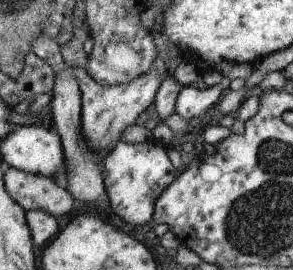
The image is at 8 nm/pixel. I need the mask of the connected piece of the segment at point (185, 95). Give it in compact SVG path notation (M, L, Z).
M221 76L219 83L210 86L183 87L177 95L174 111L182 119L200 119L220 97L220 92L229 92L229 79Z

